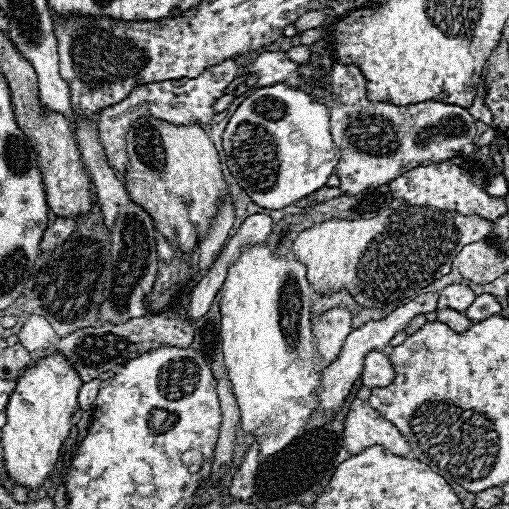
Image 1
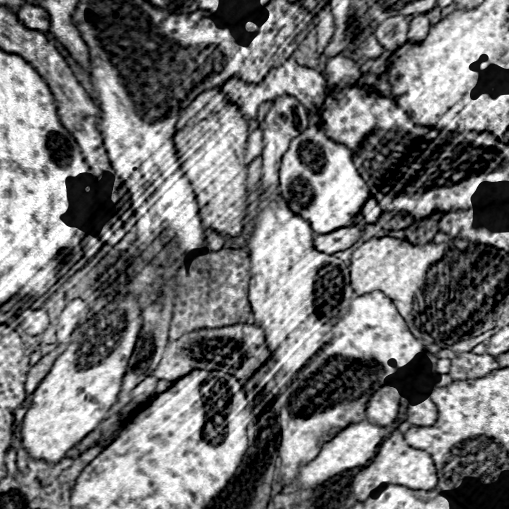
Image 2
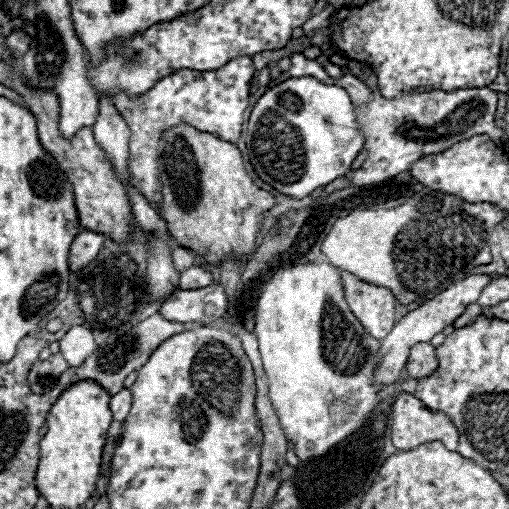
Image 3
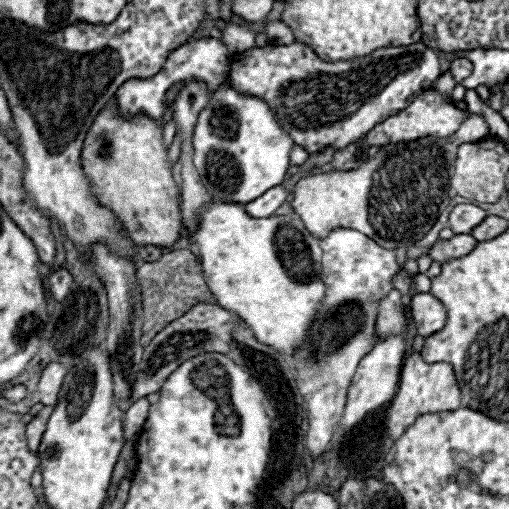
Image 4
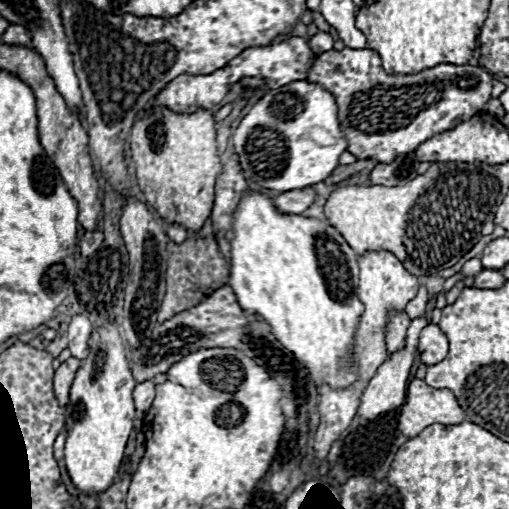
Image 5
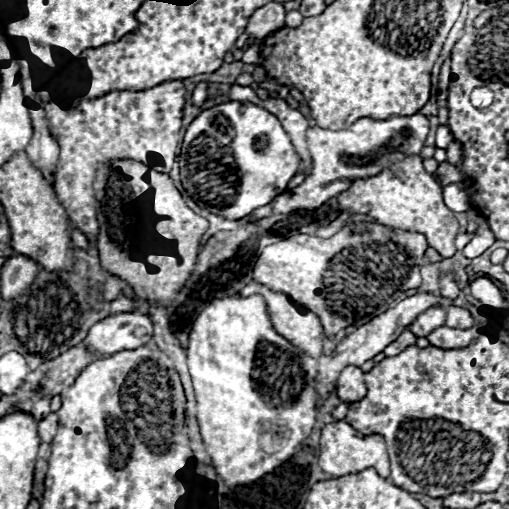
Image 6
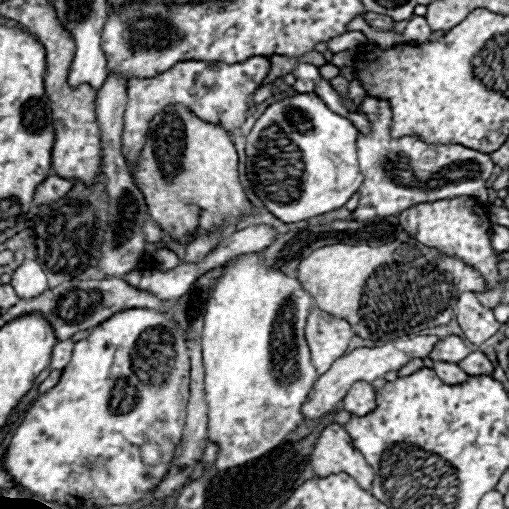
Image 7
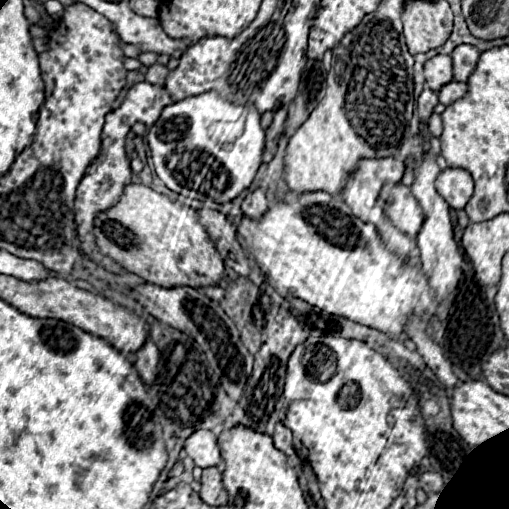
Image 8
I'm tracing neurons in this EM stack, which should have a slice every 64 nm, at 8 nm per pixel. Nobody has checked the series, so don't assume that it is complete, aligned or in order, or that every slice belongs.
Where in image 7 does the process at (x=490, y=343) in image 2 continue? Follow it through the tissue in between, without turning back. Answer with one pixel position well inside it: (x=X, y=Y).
(x=450, y=349)

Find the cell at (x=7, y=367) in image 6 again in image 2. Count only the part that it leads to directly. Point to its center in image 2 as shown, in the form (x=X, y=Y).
(x=75, y=311)

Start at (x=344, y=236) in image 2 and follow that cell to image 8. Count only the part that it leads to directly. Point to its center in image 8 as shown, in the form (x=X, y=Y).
(x=255, y=204)

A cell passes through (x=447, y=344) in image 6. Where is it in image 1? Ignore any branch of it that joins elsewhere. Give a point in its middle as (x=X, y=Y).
(x=457, y=321)

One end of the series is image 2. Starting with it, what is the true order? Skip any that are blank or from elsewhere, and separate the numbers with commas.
2, 4, 5, 8, 1, 7, 3, 6

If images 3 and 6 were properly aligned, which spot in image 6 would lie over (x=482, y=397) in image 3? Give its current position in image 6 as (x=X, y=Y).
(x=413, y=421)

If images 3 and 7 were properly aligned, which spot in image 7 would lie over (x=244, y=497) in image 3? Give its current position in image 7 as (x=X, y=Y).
(x=144, y=489)

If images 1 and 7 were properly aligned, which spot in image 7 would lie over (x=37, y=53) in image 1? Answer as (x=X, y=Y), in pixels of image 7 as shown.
(x=83, y=19)

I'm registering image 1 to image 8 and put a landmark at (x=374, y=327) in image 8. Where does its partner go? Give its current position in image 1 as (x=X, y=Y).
(x=241, y=394)

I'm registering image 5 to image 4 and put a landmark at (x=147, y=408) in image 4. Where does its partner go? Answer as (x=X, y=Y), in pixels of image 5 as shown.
(x=156, y=386)

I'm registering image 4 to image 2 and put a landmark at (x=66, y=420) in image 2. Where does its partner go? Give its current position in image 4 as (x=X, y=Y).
(x=84, y=463)

